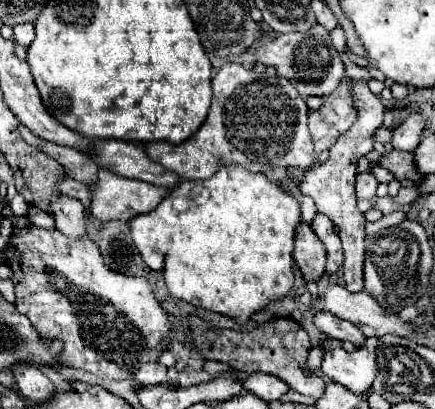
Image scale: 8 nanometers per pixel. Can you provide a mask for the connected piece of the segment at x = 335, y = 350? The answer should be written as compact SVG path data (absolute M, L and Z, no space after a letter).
M327 335L319 337L319 345L325 349L321 371L327 379L341 383L353 393L367 393L375 379L375 347L379 339L367 339L363 347L353 353L345 351L337 339Z

